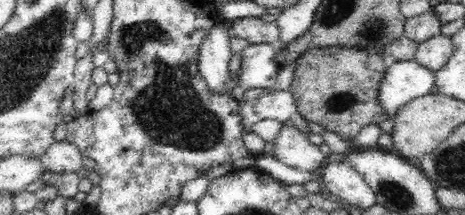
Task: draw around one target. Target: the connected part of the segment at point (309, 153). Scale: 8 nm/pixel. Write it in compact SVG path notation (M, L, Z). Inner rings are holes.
M281 126L279 136L274 140L274 157L277 161L302 171L321 170L331 159L323 155L319 147L311 144L307 136L297 128Z

